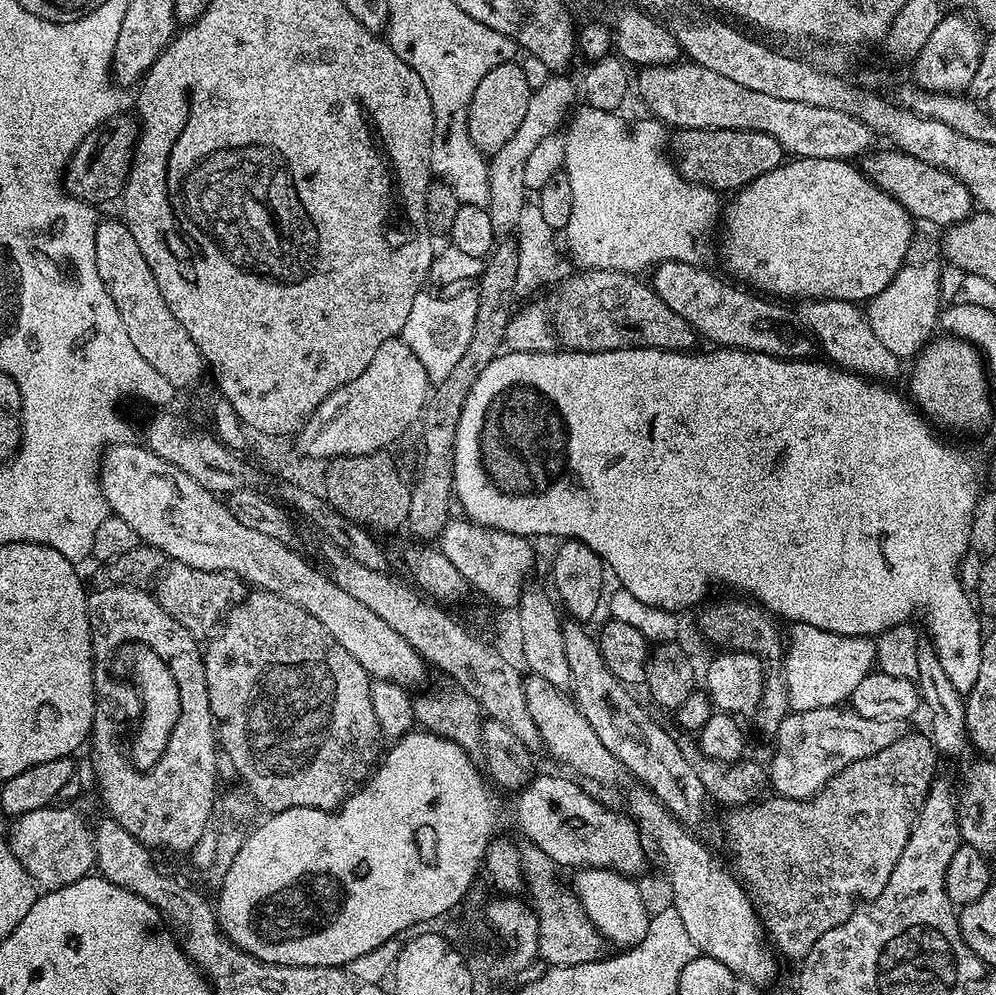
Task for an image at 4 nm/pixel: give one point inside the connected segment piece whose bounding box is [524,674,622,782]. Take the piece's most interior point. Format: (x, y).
(563, 729)

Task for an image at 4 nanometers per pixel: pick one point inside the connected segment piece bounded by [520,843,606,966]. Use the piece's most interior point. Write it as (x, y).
(567, 938)

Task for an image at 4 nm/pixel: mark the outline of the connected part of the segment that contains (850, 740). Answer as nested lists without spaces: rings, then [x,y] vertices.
[[[844,706],[789,711],[786,722],[778,726],[778,734],[774,737],[776,753],[772,756],[772,764],[767,765],[771,787],[775,795],[795,800],[814,796],[831,776],[862,758],[878,754],[878,750],[886,750],[901,735],[902,728],[897,721],[862,718]]]

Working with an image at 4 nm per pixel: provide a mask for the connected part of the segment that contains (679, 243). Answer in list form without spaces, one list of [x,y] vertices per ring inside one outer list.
[[[584,104],[573,111],[567,123],[565,131],[565,134],[567,134],[564,142],[564,165],[562,166],[565,174],[570,178],[571,189],[574,192],[574,202],[571,207],[569,224],[562,231],[562,240],[566,245],[567,255],[573,265],[579,266],[581,269],[619,268],[621,270],[640,270],[636,268],[645,268],[645,270],[648,270],[662,263],[663,260],[681,260],[690,264],[694,260],[692,255],[703,250],[704,239],[711,234],[712,227],[715,224],[717,227],[718,217],[722,212],[722,200],[721,204],[719,200],[721,197],[715,189],[702,184],[693,184],[681,174],[666,151],[668,132],[665,125],[655,118],[634,118],[632,120],[620,117],[620,114],[598,110],[596,107]]]

